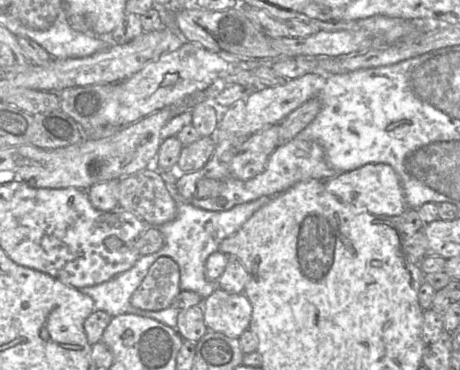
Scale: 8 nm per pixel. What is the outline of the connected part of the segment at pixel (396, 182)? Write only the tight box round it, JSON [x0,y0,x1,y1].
[324,164,408,216]

